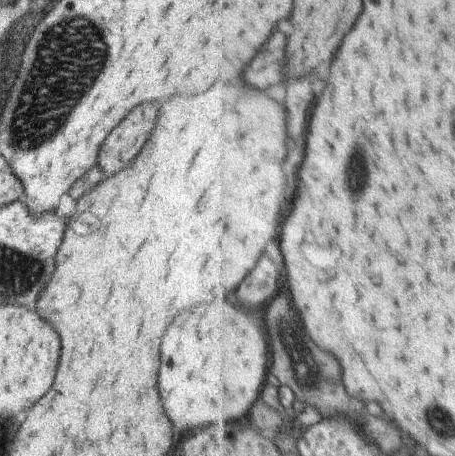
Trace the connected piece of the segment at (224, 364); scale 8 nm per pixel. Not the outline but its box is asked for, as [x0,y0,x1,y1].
[157,299,273,433]

